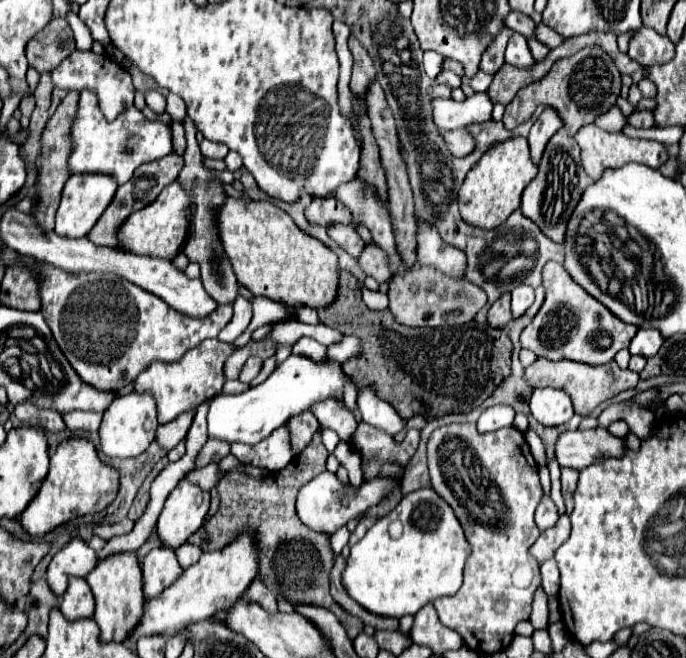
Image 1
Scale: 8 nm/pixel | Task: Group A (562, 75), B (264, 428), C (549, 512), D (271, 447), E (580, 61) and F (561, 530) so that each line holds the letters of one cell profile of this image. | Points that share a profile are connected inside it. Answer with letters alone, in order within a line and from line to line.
A E
B
C
D
F

